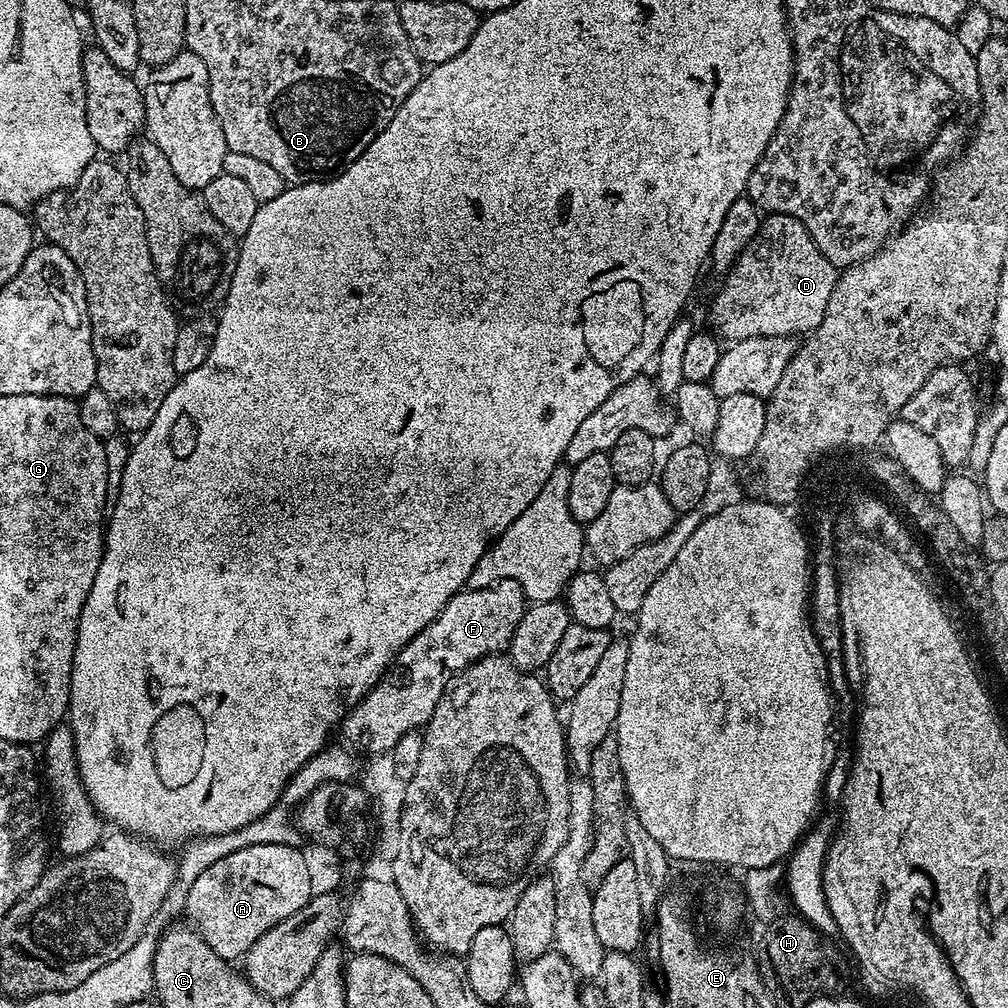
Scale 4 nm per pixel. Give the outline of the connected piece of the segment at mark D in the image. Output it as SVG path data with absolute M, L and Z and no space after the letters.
M765 215L756 245L739 255L734 265L723 277L724 285L712 300L708 316L712 319L711 331L721 341L733 342L754 337L799 336L811 333L825 316L830 294L836 285L838 270L821 254L817 244L801 223L789 216Z

